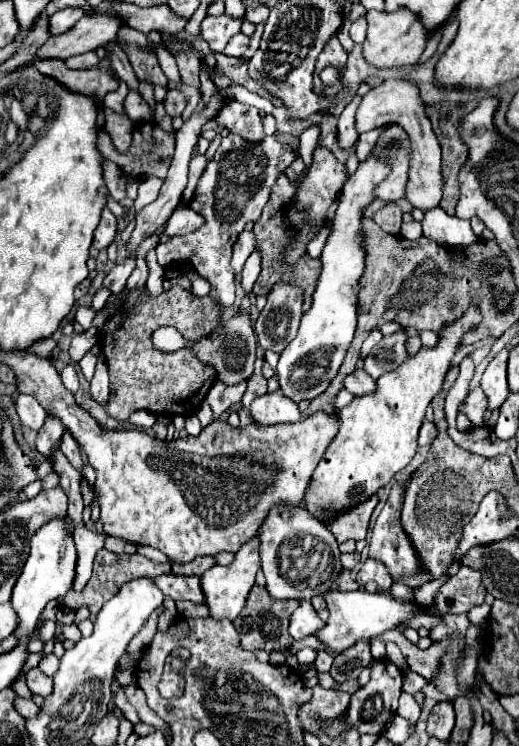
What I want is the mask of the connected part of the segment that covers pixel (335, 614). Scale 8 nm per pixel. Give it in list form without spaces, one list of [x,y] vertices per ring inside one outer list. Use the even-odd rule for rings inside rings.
[[[331,591],[325,593],[327,609],[329,609],[329,621],[325,623],[323,629],[319,629],[317,639],[325,647],[325,651],[337,655],[355,645],[361,639],[373,639],[381,635],[387,629],[393,629],[401,621],[409,619],[413,615],[411,603],[401,603],[393,599],[387,593],[367,593],[367,591],[353,591],[353,593],[343,593],[343,591]]]

